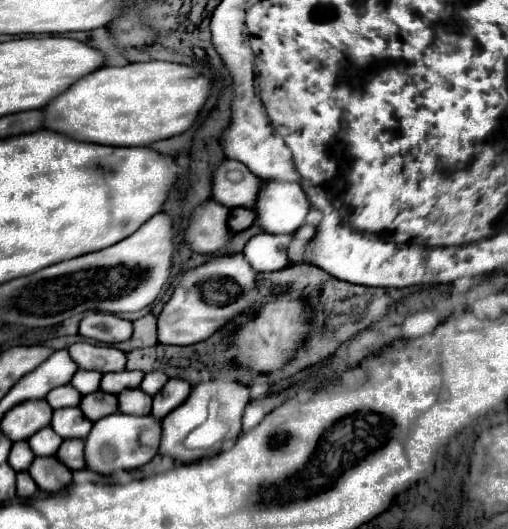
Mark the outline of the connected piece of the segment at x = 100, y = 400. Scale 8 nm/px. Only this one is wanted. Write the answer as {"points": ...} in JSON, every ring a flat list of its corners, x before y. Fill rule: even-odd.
{"points":[[97,390,97,392,89,394,89,396,83,396,79,408,85,412,85,416,89,416,89,420,97,422,97,420,103,418,103,416,115,414,115,412,119,410,117,404,119,404,117,396,113,396,113,394,105,394,105,392]]}

